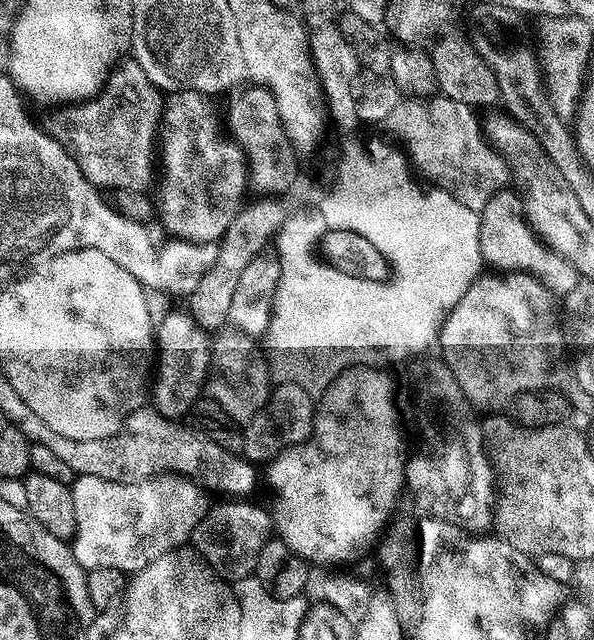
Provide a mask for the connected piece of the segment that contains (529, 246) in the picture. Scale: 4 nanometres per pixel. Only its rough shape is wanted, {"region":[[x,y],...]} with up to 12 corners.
{"region":[[496,195],[479,212],[479,252],[499,273],[559,287],[557,252]]}

